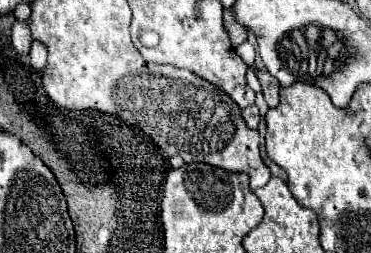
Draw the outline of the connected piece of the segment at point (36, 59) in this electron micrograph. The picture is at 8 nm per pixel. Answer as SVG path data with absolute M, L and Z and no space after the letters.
M32 41L32 47L30 47L30 63L34 69L42 71L46 67L46 59L48 59L48 51L46 51L46 45L44 43L36 43Z

